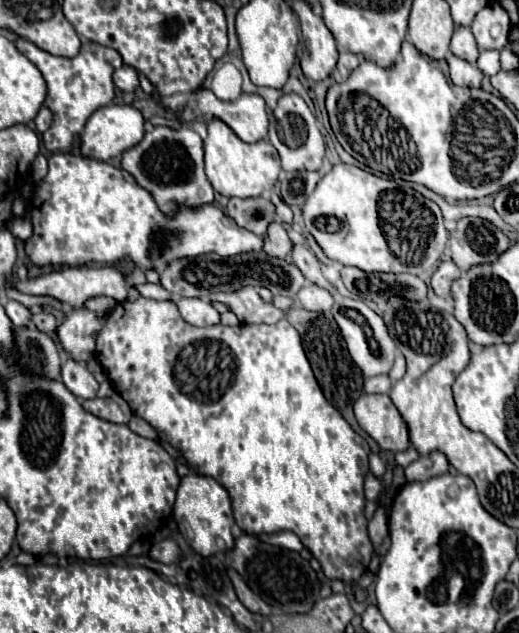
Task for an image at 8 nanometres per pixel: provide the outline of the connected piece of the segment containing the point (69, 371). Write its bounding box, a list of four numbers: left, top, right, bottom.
[61,358,99,398]

